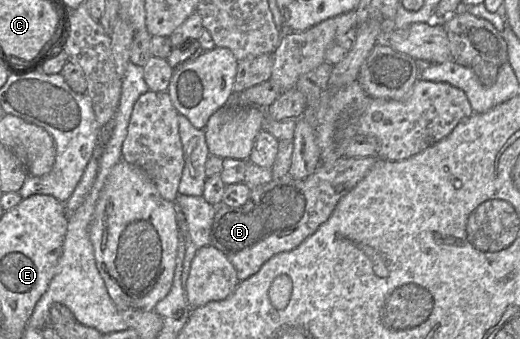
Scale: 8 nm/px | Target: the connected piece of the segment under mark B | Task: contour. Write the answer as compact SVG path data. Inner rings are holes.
M375 156L340 157L334 162L320 162L314 173L305 179L294 179L290 174L286 174L251 189L247 202L242 206L231 207L223 203L214 205L215 214L210 231L210 245L226 256L235 268L239 281L251 277L272 256L293 250L326 222L339 200L366 176L378 159Z

